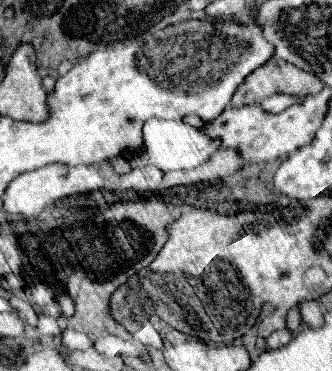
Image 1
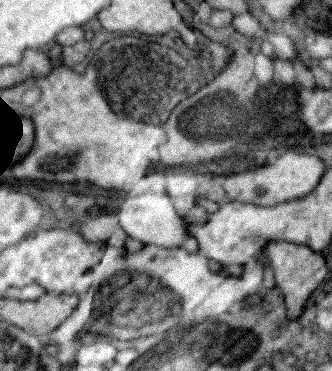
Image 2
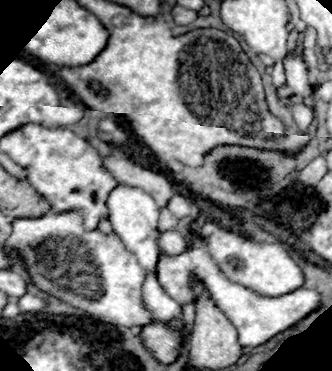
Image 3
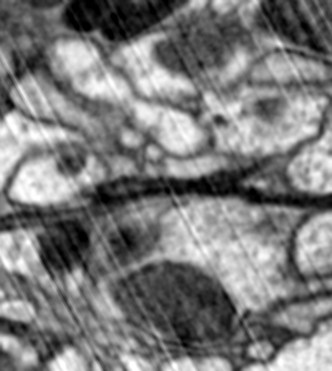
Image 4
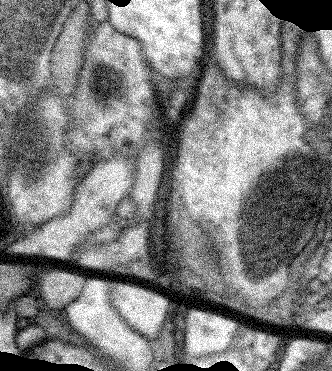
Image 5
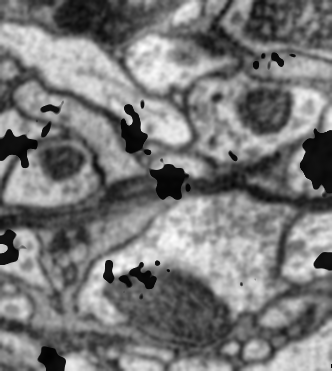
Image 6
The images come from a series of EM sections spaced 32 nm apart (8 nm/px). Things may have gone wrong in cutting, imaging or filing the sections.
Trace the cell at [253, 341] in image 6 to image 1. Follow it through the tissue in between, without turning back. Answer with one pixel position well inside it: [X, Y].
[280, 338]

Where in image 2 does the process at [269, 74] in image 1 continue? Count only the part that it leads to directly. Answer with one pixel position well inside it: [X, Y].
[37, 317]

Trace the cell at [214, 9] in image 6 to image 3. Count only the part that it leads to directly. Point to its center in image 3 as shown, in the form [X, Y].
[11, 281]

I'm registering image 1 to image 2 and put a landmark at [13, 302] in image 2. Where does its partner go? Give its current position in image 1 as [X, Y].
[299, 90]

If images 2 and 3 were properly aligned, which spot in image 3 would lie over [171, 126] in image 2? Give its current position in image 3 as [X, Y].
[208, 153]

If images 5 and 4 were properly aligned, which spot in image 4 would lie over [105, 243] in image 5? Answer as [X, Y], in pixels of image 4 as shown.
[117, 137]

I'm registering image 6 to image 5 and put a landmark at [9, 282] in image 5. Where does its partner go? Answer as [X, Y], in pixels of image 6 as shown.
[27, 46]

